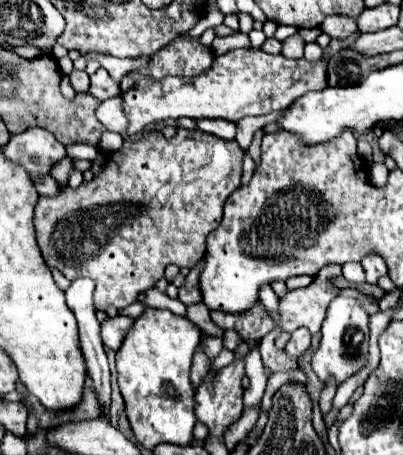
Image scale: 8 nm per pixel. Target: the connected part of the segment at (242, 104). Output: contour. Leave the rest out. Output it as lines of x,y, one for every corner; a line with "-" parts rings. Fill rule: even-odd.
230,50
224,56
218,56
202,78
182,80
182,78
164,78
160,82
140,80
140,84
132,86
124,98
124,110
130,120
128,136
142,132
152,122
178,120
178,118
224,118
224,120
240,120
244,116
262,116
276,110
286,110
292,100
300,98
310,90
326,88
326,66
324,62
306,62
284,58
282,54
272,56
262,50

